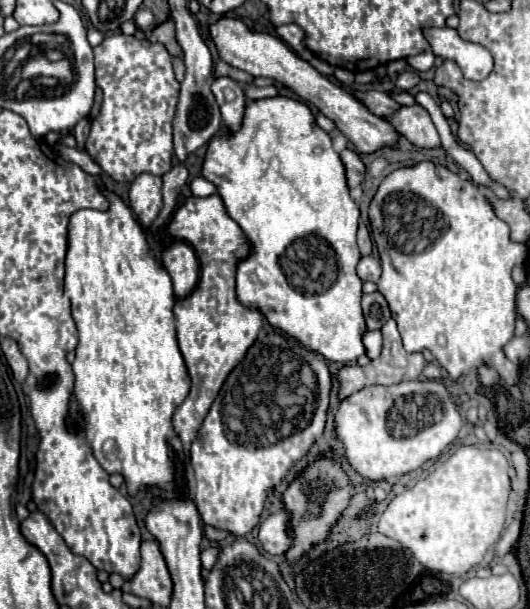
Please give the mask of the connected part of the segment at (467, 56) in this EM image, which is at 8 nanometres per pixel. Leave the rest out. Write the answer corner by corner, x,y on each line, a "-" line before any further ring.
448,26
426,28
424,36
430,42
432,52
444,60
454,60
468,80
482,80
494,68
492,54
484,46
462,40
458,32

